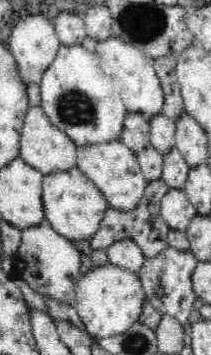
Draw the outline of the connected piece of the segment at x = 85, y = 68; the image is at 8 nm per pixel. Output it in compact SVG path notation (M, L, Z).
M61 45L53 63L45 69L40 81L40 106L51 123L65 132L77 147L105 143L120 139L124 117L127 112L124 100L124 89L129 85L129 93L143 93L143 67L131 67L133 61L125 61L125 55L107 55L105 67L100 63L97 54L80 45Z

